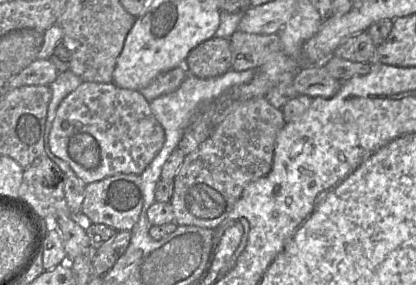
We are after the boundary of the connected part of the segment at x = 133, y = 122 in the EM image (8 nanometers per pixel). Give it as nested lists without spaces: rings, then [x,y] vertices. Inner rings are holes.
[[[82,82],[59,104],[49,133],[51,152],[67,162],[86,185],[118,174],[140,176],[158,155],[164,141],[164,129],[154,117],[143,94],[137,90],[120,88],[113,82]]]

